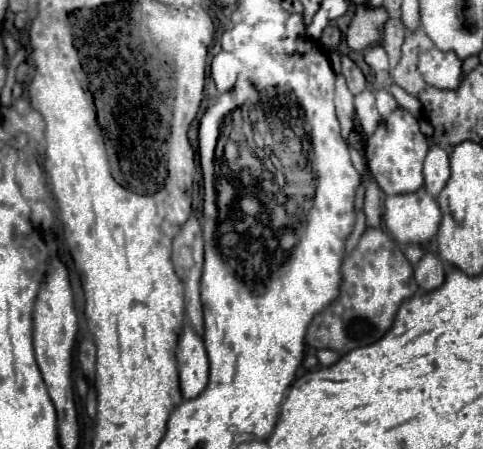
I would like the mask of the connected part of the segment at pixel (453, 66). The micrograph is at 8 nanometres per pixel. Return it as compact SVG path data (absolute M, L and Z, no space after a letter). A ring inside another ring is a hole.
M429 49L419 55L419 73L423 75L423 79L429 85L433 85L437 89L455 89L463 81L463 61L453 51L445 53L439 49Z

